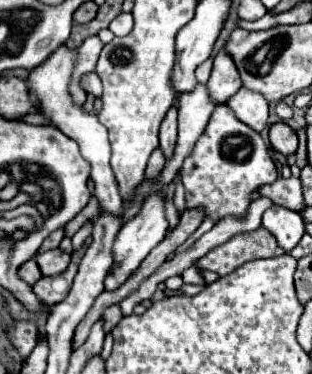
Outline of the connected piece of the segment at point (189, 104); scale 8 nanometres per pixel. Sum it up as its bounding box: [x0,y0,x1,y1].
[161,85,213,187]

